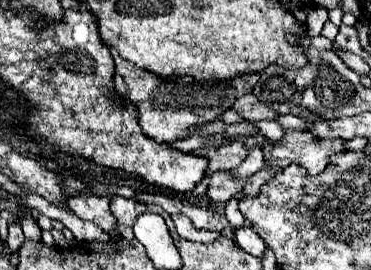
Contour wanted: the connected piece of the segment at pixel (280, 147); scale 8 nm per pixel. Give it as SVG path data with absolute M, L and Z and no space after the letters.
M285 130L279 142L267 140L261 150L265 154L265 166L287 168L295 162L315 176L329 166L331 154L343 152L343 140L315 140L309 132Z

